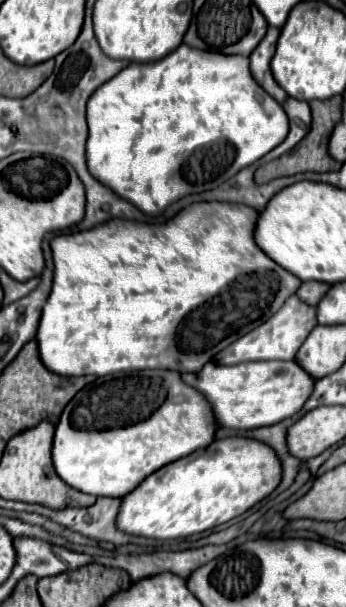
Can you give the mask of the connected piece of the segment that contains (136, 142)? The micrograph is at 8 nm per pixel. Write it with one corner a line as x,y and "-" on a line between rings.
180,44
174,52
170,52
162,60
146,62
146,64
134,62
134,64
126,66
120,74
116,74
116,78
110,78
104,86
100,86
92,94
92,98
88,100
86,112
88,112
88,128
90,128
88,142
86,142
88,170
100,182
108,184
108,188
112,188
118,196
130,200
134,206
138,206
146,214
160,214
160,212
164,212
166,206
170,206
172,202
176,202
176,200
180,200
180,198
184,198
188,194
196,194
196,192
218,188
220,184
230,180
234,174
238,174
242,168
250,166
252,162
260,160
264,154
274,150
286,138
286,134
288,134
288,116
284,114
284,108
266,90
262,90
262,86
252,78
246,56
238,56
238,54
236,56
212,54
212,52
190,48
186,44

